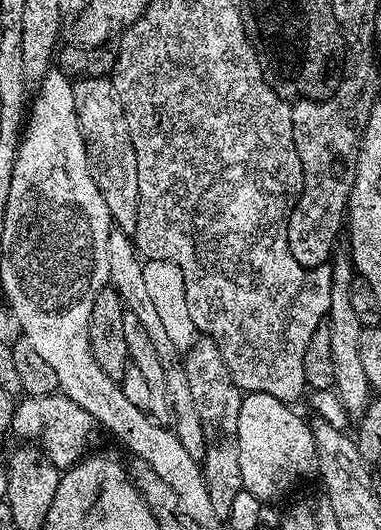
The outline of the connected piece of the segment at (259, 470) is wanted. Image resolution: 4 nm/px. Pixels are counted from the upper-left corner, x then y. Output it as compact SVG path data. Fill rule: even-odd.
M246 393L237 407L235 425L238 436L243 490L260 502L273 500L289 491L299 480L316 473L315 437L305 422L288 403L268 393Z

